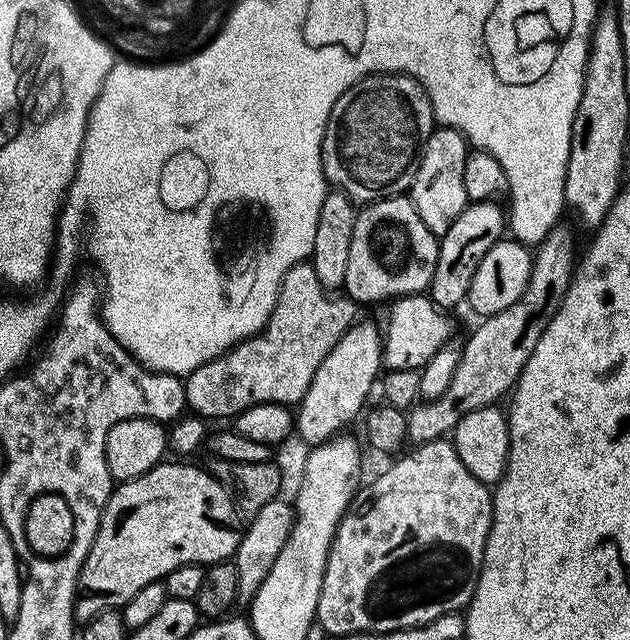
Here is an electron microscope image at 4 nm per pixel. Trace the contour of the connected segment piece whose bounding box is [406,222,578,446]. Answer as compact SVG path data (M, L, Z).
M558 223L541 244L535 245L530 278L518 302L506 306L506 310L498 314L483 317L480 325L469 334L468 341L462 344L460 361L450 386L446 386L446 394L417 403L407 413L408 440L413 445L447 437L466 414L479 408L493 407L499 396L507 397L515 389L516 379L522 374L530 354L534 354L538 338L544 336L546 326L554 318L564 300L564 291L572 281L578 248L576 252L576 236L565 224Z

